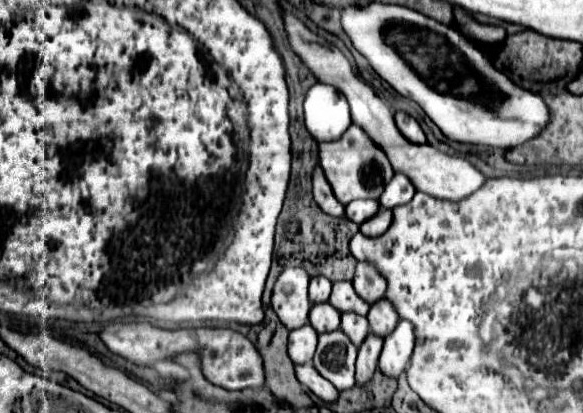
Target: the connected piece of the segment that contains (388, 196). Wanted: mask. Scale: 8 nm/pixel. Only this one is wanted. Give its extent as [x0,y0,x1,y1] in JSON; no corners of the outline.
[379,174,415,208]

